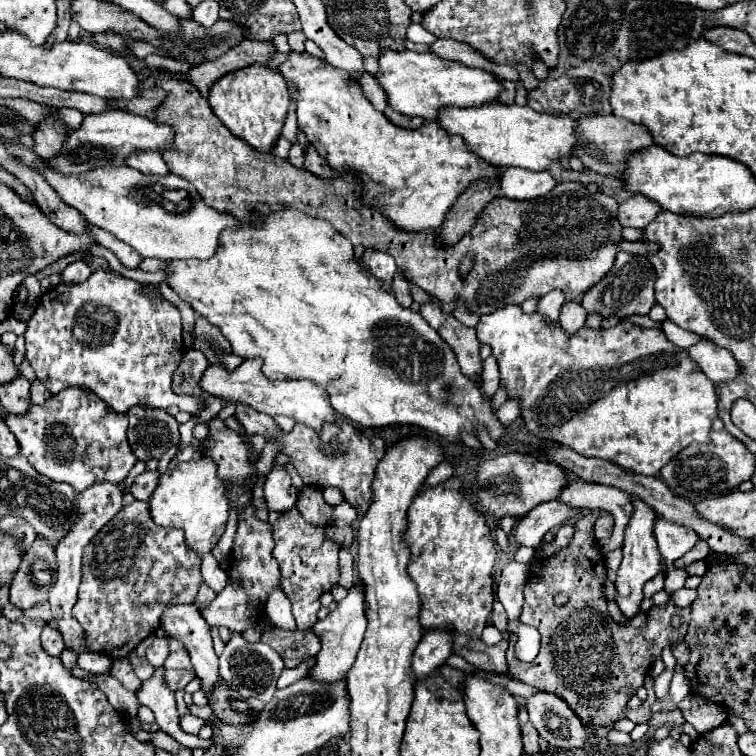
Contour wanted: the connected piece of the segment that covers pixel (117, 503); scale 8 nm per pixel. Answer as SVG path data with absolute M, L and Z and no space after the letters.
M96 483L92 487L88 487L86 491L82 491L76 499L78 503L78 513L80 513L80 521L68 531L68 535L56 545L56 581L50 587L50 605L52 605L52 617L58 621L58 631L64 637L64 643L70 651L74 651L76 655L80 653L88 653L88 645L86 645L86 635L84 629L80 629L80 623L72 617L72 607L78 599L78 585L82 579L82 551L84 547L90 543L90 539L122 509L122 491L118 485L112 483Z

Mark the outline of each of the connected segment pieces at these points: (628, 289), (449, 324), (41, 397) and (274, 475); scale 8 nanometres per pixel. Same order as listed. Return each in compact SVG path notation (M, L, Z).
M620 251L616 255L614 267L606 273L606 277L586 293L586 297L582 299L582 307L588 313L598 311L602 317L610 317L610 315L616 315L616 317L648 315L648 311L656 303L654 281L656 281L656 273L654 273L648 259L642 259L642 257L636 257L632 253L622 253Z
M436 299L420 305L420 315L454 349L456 359L460 363L460 371L464 371L468 379L482 381L482 359L478 355L480 341L476 337L476 329L464 327L452 313L442 313L440 301Z
M36 379L34 383L32 383L32 387L30 387L30 399L34 401L34 403L42 403L42 401L46 401L46 399L50 399L52 395L46 391L46 387Z
M274 467L264 481L264 499L270 511L286 511L296 505L298 491L294 489L290 475L284 467Z

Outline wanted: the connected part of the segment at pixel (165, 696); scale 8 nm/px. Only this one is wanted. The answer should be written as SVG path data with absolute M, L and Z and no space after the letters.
M156 667L152 679L142 681L140 691L136 691L136 697L142 705L150 707L156 723L160 727L160 731L168 733L170 737L174 737L178 743L182 743L188 749L196 749L196 747L204 747L208 745L208 741L200 739L198 735L190 735L184 733L180 729L178 723L178 711L176 711L176 699L174 693L168 689L168 685L164 683L164 667Z

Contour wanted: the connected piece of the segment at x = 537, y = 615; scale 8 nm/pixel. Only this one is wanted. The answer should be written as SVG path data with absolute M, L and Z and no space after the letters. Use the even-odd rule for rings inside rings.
M584 515L574 523L574 539L572 543L560 551L554 557L548 557L544 567L540 569L540 573L532 573L532 579L526 583L524 587L524 605L522 605L522 613L520 613L520 623L524 625L532 625L540 631L542 635L542 647L538 657L532 663L524 663L514 655L514 643L516 639L508 639L508 667L510 667L510 675L518 681L524 681L528 685L534 685L542 691L560 695L570 707L572 711L576 711L576 715L582 719L584 727L588 727L590 731L590 739L588 745L584 747L586 751L606 751L610 749L610 743L602 737L598 737L592 725L598 727L606 727L612 729L612 723L616 719L624 717L624 709L626 709L626 701L630 699L630 695L636 693L638 687L644 685L644 679L648 675L648 669L652 665L652 661L656 657L660 657L662 649L666 645L674 645L678 639L684 639L686 631L688 631L688 623L690 623L690 609L676 609L676 605L672 605L672 601L668 601L662 607L652 607L648 611L648 621L644 629L630 629L626 635L622 633L620 625L610 617L608 609L606 609L606 597L602 593L602 583L606 579L606 569L604 569L604 557L600 555L598 547L596 547L596 539L594 539L594 521L596 515ZM558 593L568 593L570 595L570 603L566 607L556 607L554 605L554 595ZM672 615L680 615L682 623L680 627L672 627L670 619Z

